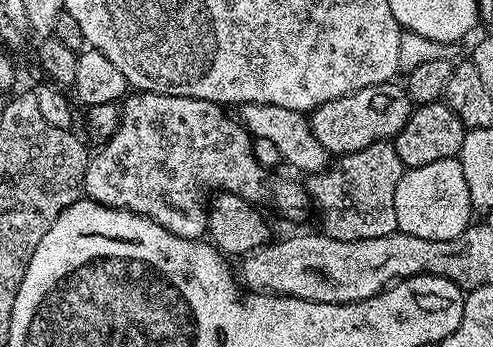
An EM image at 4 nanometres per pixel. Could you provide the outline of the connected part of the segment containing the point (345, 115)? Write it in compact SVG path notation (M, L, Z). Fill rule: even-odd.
M396 83L362 87L362 91L354 91L311 110L310 124L314 139L318 139L330 155L343 155L362 151L362 147L370 147L379 141L392 141L402 131L413 108L407 88L400 86L399 89Z

